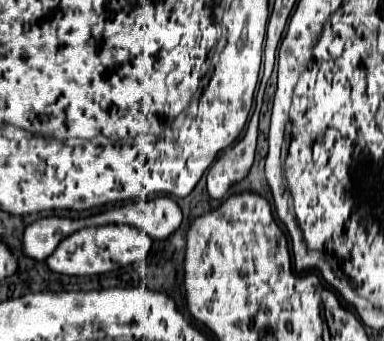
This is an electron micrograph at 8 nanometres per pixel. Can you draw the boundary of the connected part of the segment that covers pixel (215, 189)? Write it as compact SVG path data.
M246 128L244 138L238 140L226 152L222 152L216 158L216 162L208 168L206 180L208 180L208 194L212 198L222 200L224 196L228 196L230 186L248 174L254 162L256 138L258 138L258 128Z

